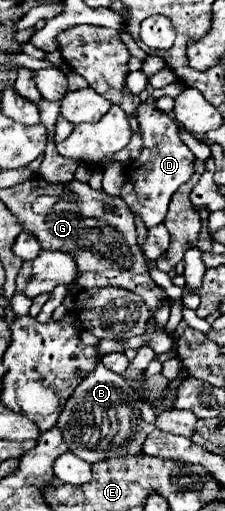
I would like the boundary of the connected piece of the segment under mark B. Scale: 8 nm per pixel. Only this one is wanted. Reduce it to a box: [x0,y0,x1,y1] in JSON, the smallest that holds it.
[56,359,156,465]

